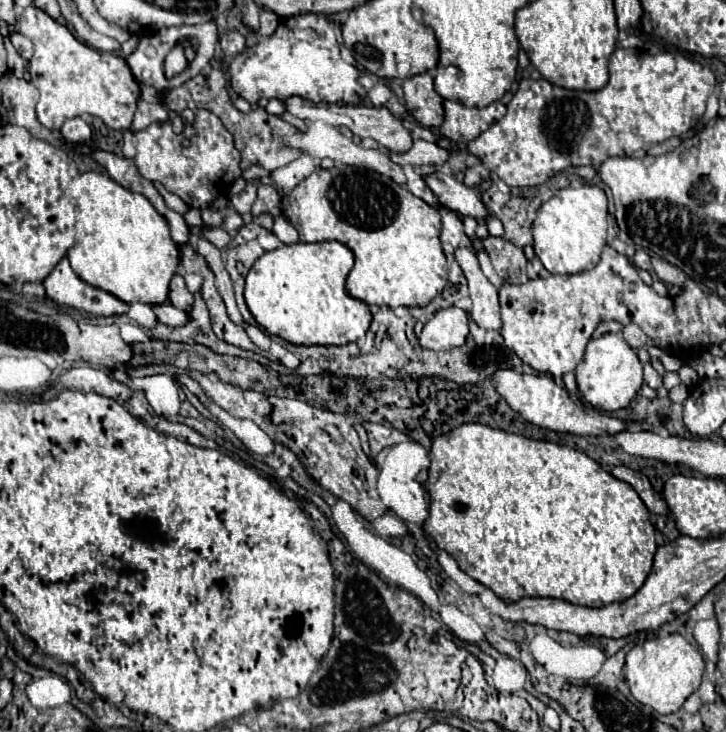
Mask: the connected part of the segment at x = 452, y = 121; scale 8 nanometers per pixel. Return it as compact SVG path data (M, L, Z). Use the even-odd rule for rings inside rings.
M445 100L445 122L441 124L441 134L457 144L467 144L485 132L493 122L505 116L505 106L493 102L485 108L469 108L455 100Z

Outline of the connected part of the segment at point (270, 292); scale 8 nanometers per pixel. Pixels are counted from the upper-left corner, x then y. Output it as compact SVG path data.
M335 240L315 244L297 242L291 246L281 246L277 250L265 252L249 270L245 278L245 302L259 326L263 326L269 334L281 336L287 342L305 346L343 346L349 342L357 342L369 330L373 316L365 302L351 298L345 290L345 280L351 268L353 252L345 244Z

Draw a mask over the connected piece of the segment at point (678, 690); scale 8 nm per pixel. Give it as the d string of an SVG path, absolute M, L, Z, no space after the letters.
M667 634L653 636L645 640L643 646L635 646L629 650L625 662L625 680L637 702L641 702L643 706L651 706L659 714L673 714L699 688L703 670L705 662L701 652L681 634Z

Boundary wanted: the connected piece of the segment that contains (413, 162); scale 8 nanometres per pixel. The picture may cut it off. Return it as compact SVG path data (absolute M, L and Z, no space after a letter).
M415 140L413 146L399 154L399 152L393 152L393 150L385 150L385 146L379 146L381 152L389 154L389 158L393 158L393 162L397 162L399 166L423 166L423 164L429 164L429 166L441 166L449 160L451 152L433 144L433 142L425 142L425 140Z

